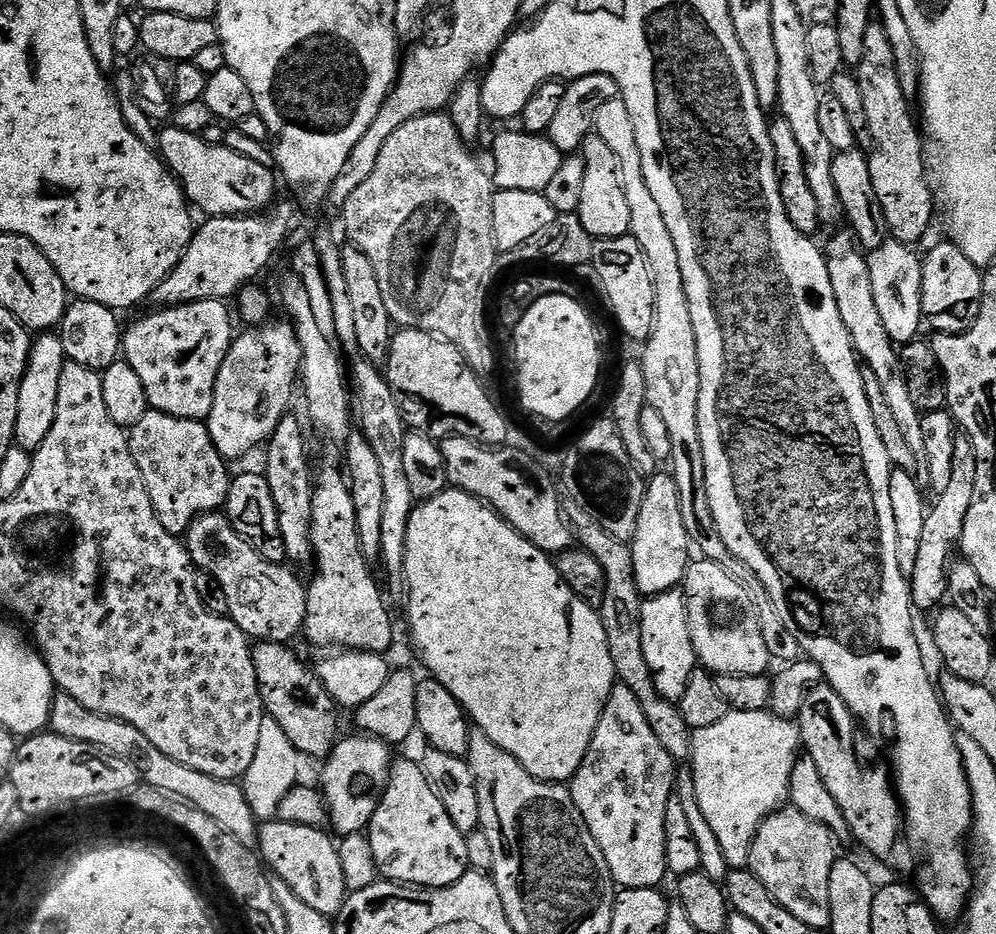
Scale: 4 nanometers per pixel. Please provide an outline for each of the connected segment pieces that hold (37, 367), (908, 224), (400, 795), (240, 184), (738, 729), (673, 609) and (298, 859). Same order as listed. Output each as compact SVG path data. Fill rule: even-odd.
M49 330L33 339L28 369L22 378L22 390L18 390L15 447L33 453L42 446L42 442L46 442L46 434L50 434L50 426L54 426L54 414L58 414L58 378L62 378L65 362L64 347L55 331Z
M879 22L868 25L862 62L855 65L854 75L861 87L863 109L866 110L873 139L867 153L870 178L874 182L874 194L878 194L882 214L886 214L889 237L909 246L919 245L919 240L932 224L932 215L938 212L938 204L934 199L933 185L932 188L928 185L928 172L924 169L924 144L920 141L922 128L917 117L916 120L912 117L912 108L908 105L911 104L910 97L898 82L890 38L886 38L886 30Z
M393 759L388 785L384 787L378 810L374 810L374 818L368 823L366 835L385 881L417 888L445 888L469 871L467 835L450 822L446 806L438 802L438 794L426 782L426 774L422 774L415 759Z
M175 126L158 132L158 152L173 176L180 181L193 209L201 208L208 218L260 214L273 203L278 176L272 168L258 166L242 154L223 146L210 146L202 138Z
M729 710L726 714L726 718L721 718L719 722L714 722L714 726L702 726L693 731L690 765L692 764L692 788L696 791L696 804L700 807L700 816L704 819L705 826L712 831L712 836L716 839L717 846L720 847L721 858L729 864L727 866L729 869L748 868L752 839L756 836L756 832L760 828L760 823L788 800L790 774L792 773L794 762L801 748L799 727L797 727L793 721L787 720L786 718L778 718L770 710L763 712L734 712Z
M679 587L672 588L657 596L647 597L642 603L642 654L646 654L646 666L650 666L650 674L654 678L654 686L658 686L658 694L664 700L678 702L686 691L686 682L690 682L690 674L698 670L698 661L694 642L690 642L690 626L686 614L684 593Z
M279 818L261 823L258 828L258 855L270 869L271 875L282 878L282 882L286 882L286 886L290 886L294 894L306 902L306 906L329 918L340 913L350 895L336 845L337 841L327 831L294 826Z

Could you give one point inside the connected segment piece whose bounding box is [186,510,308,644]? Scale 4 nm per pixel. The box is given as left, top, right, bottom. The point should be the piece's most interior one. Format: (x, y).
(267, 601)

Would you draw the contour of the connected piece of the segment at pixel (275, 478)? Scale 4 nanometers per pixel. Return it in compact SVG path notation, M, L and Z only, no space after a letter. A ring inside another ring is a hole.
M285 414L278 422L278 426L272 431L266 441L268 448L268 461L262 467L262 474L268 480L270 494L274 494L274 506L278 506L278 526L282 530L282 542L286 546L286 557L293 565L313 563L312 555L312 485L313 473L308 473L308 452L304 449L304 428L292 417Z

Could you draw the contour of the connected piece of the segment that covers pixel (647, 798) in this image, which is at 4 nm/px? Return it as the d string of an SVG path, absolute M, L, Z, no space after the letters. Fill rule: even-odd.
M617 682L610 690L602 718L598 718L598 730L594 730L590 750L586 758L582 758L582 766L578 766L572 776L570 791L574 806L578 806L590 834L594 834L594 842L598 842L606 858L613 881L621 889L659 889L664 876L669 875L666 862L666 806L674 799L672 787L676 784L676 768L677 761L666 754L662 742L654 738L654 730L650 730L650 722L646 722L646 714L642 714L642 702L638 702L638 697L625 684Z

